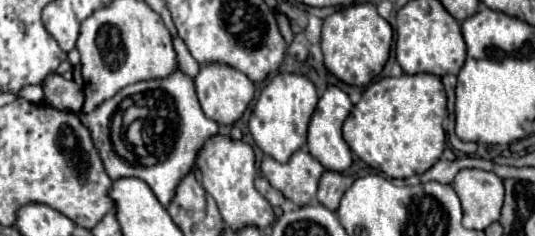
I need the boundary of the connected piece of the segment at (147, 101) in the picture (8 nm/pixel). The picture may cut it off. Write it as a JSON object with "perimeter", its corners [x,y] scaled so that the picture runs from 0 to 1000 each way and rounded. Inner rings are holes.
{"perimeter":[[[329,292],[325,318],[318,318],[310,335],[262,343],[262,352],[239,360],[202,428],[213,428],[213,436],[198,445],[202,462],[194,470],[194,504],[191,504],[194,436],[172,479],[161,479],[161,487],[150,479],[150,504],[164,530],[206,758],[217,767],[228,750],[258,750],[269,775],[277,775],[277,792],[295,835],[295,852],[307,877],[314,877],[333,775],[351,733],[363,725],[366,657],[378,631],[378,614],[385,606],[385,589],[393,589],[393,572],[407,564],[407,530],[396,504],[385,504],[381,470],[370,453],[363,352],[336,292]],[[236,411],[250,419],[254,445],[277,453],[277,496],[269,504],[269,538],[265,538],[265,597],[269,597],[273,648],[221,648],[221,597],[228,614],[228,589],[221,589],[221,555],[213,555],[213,538],[194,530],[194,521],[209,521],[209,487],[221,470],[224,428]]]}

